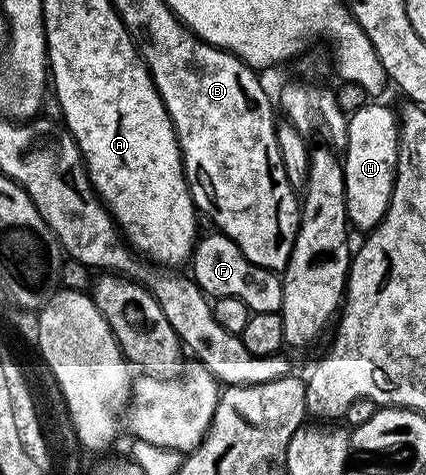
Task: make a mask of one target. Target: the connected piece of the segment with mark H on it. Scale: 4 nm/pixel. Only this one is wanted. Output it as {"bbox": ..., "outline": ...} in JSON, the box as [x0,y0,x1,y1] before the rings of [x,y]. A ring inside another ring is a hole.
{"bbox":[341,103,399,231],"outline":[[[368,103],[348,116],[347,154],[343,153],[341,160],[347,192],[347,215],[356,230],[370,231],[381,223],[393,191],[398,147],[399,119],[394,108]]]}

